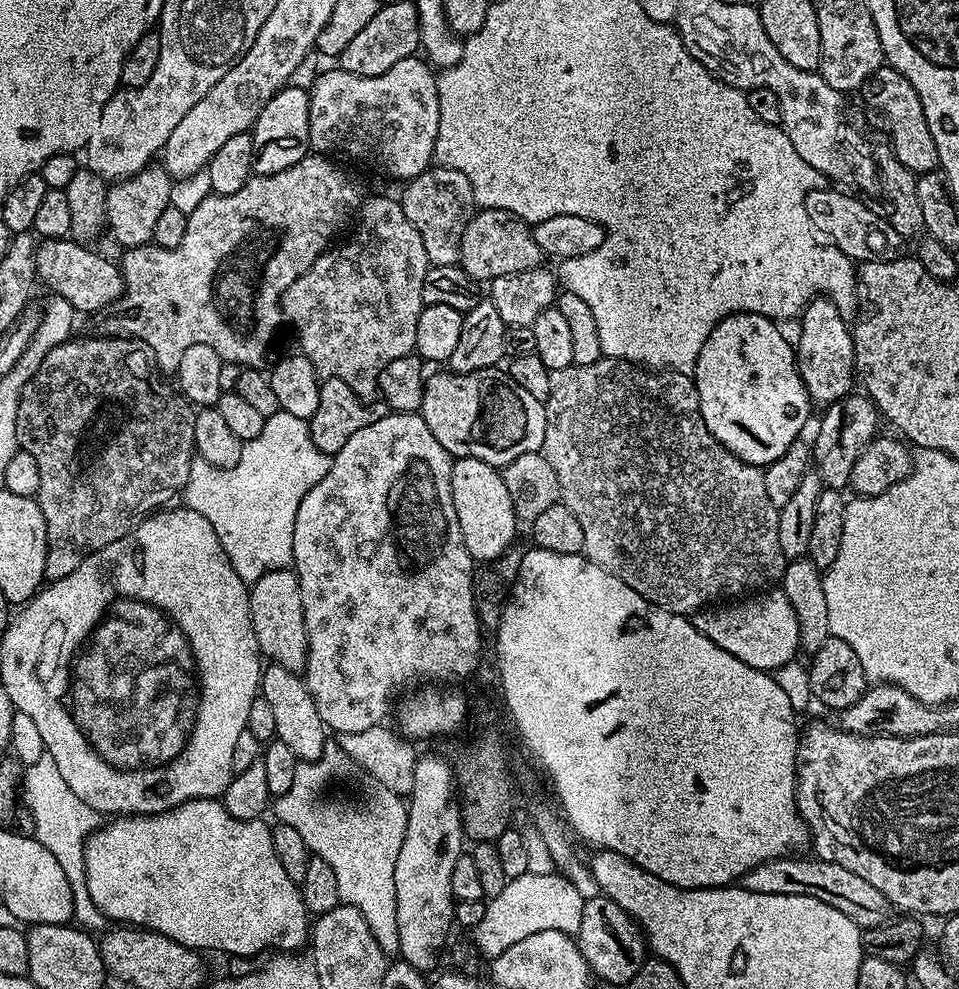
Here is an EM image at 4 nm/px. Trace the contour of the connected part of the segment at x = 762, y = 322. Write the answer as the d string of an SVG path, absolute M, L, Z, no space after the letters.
M736 312L714 326L710 338L706 338L698 354L694 379L706 430L710 430L710 434L714 434L714 438L726 446L726 450L747 464L767 466L782 458L782 454L786 454L786 446L801 439L803 432L800 431L808 420L810 401L806 386L798 374L796 349L793 341L780 333L780 328L781 325L768 316Z

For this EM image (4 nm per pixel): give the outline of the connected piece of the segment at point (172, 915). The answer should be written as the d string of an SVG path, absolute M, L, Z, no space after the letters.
M213 798L210 800L191 800L186 802L182 806L177 808L171 808L168 812L159 812L156 816L122 816L119 818L112 818L107 821L103 826L96 829L91 836L84 842L84 877L86 878L86 886L88 887L88 893L90 898L94 902L94 906L98 906L98 910L109 921L119 922L124 926L135 926L141 930L147 930L150 932L157 932L162 934L166 938L170 938L174 942L178 942L182 946L187 948L195 948L197 950L203 950L208 952L225 952L225 957L231 958L234 956L251 956L253 958L259 957L259 952L264 952L267 948L276 948L272 950L279 950L284 954L292 954L300 948L309 943L310 940L310 913L307 908L304 907L302 898L300 897L299 887L290 878L286 878L286 870L282 870L282 862L278 862L278 854L274 854L274 842L272 841L272 828L269 825L264 825L263 819L259 820L239 820L234 818L234 814L230 814L224 808L223 803L219 799Z

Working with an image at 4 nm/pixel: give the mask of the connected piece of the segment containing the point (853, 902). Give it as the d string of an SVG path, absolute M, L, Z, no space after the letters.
M792 854L780 856L754 866L754 870L740 877L739 887L754 894L794 894L798 898L818 898L818 902L826 902L826 906L834 906L834 910L846 914L846 918L853 920L861 930L888 923L889 902L880 891L870 886L870 882L866 882L866 878L854 874L854 870L846 870L846 866L838 866L838 862L826 862L819 858L795 860L794 857Z

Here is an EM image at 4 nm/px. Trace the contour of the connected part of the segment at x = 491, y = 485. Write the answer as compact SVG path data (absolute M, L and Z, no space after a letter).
M469 456L459 457L452 466L452 497L454 498L454 514L458 514L458 526L462 530L462 538L466 550L471 554L473 561L489 562L497 560L506 549L513 547L516 536L516 511L510 502L510 494L506 490L503 475L486 462Z

